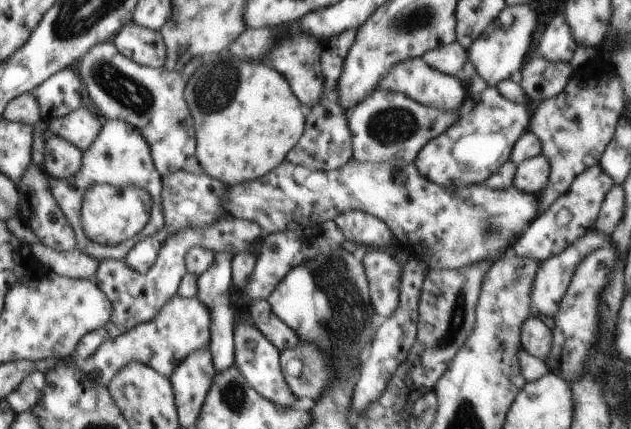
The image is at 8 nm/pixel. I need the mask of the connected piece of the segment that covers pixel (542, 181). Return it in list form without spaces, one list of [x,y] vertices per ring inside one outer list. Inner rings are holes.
[[[540,154],[517,165],[511,186],[524,193],[539,193],[546,187],[550,173],[548,159]]]

